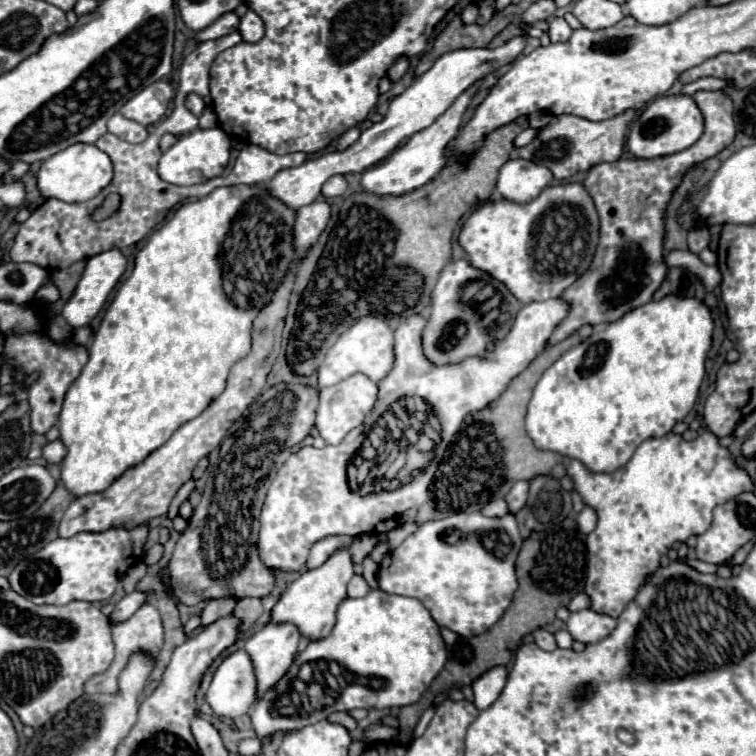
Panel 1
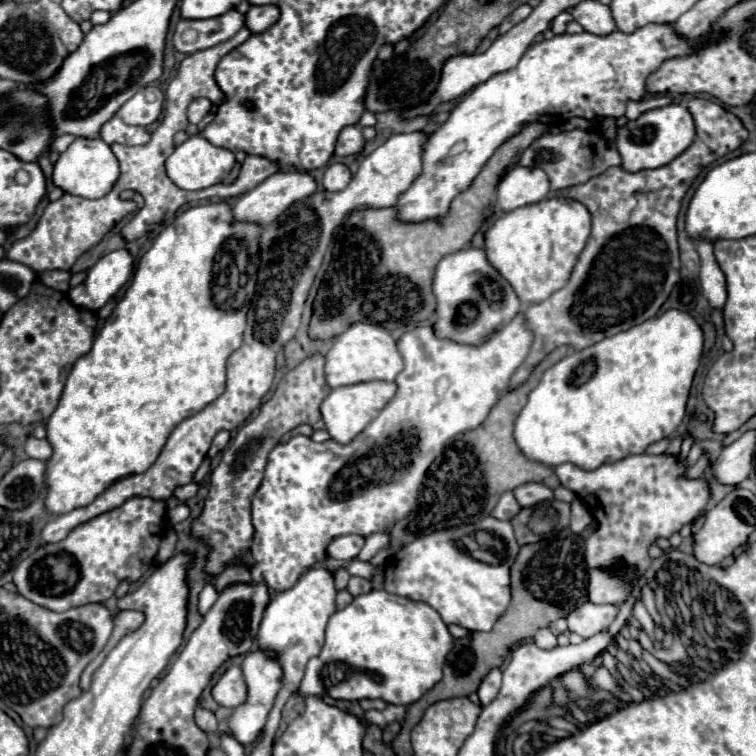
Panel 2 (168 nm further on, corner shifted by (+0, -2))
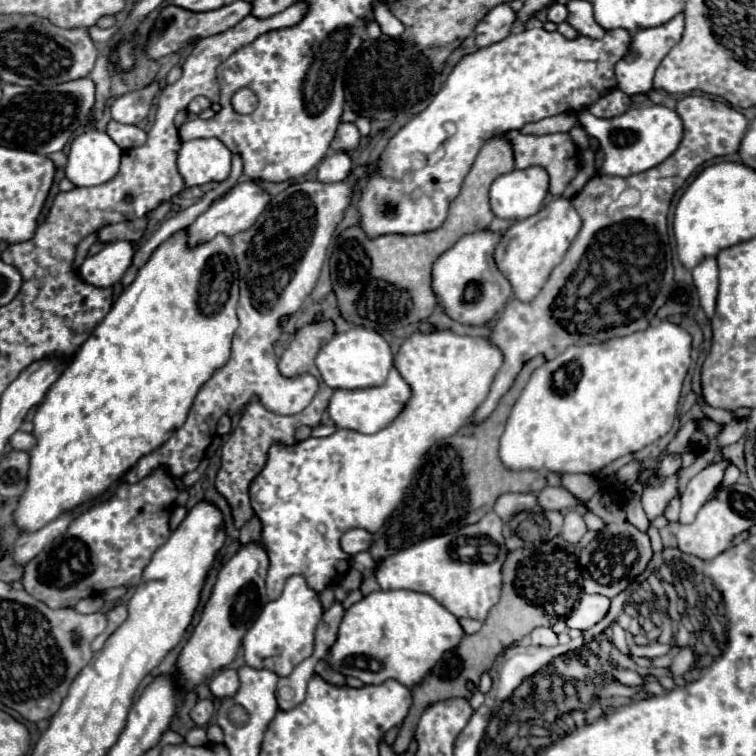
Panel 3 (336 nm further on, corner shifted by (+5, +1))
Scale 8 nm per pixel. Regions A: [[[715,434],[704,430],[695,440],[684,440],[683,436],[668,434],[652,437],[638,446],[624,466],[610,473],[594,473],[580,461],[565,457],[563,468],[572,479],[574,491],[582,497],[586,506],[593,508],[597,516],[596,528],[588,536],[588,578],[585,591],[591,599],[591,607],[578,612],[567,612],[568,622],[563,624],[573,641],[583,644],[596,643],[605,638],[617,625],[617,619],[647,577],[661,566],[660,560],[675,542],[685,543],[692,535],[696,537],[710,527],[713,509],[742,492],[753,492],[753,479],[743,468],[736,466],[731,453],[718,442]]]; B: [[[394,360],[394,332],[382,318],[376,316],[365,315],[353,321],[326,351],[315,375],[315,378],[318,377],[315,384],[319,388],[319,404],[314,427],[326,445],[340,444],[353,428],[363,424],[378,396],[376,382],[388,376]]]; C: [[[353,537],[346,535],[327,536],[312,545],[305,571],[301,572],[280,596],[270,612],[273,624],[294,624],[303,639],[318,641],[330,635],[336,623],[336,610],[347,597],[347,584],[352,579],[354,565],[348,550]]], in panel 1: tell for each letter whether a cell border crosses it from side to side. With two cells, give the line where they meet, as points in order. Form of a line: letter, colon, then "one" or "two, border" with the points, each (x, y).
A: two, border (590, 609), (608, 613), (616, 619)
B: two, border (375, 382), (364, 373), (356, 372), (332, 385), (319, 388)
C: two, border (347, 547), (338, 549), (320, 565), (311, 569), (306, 568)

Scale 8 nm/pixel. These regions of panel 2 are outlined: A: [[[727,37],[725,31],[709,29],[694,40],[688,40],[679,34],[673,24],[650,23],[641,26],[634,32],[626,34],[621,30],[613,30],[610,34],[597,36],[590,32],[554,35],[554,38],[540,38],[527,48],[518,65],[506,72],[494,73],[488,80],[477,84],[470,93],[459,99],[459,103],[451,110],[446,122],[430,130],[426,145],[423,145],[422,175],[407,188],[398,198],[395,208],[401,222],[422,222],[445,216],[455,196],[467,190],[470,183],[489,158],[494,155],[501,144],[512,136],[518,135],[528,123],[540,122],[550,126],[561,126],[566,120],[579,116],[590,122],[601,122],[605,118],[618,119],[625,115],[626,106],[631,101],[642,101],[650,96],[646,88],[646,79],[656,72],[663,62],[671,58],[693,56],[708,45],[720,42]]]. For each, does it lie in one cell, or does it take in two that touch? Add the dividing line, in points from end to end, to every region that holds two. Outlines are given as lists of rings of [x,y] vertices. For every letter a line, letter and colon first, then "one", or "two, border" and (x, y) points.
A: one

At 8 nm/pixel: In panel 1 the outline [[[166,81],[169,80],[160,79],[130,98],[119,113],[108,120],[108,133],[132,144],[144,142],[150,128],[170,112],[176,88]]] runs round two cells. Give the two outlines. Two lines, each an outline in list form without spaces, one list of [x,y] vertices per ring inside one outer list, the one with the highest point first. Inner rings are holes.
[[[160,79],[138,91],[122,106],[119,114],[147,128],[157,125],[170,112],[176,91],[174,84],[170,86],[166,81],[169,80]]]
[[[119,113],[110,117],[107,123],[107,130],[108,133],[112,133],[114,136],[118,136],[118,138],[122,138],[122,140],[126,140],[126,142],[132,144],[144,142],[150,133],[150,128],[134,122],[134,120],[125,118],[125,116]]]

